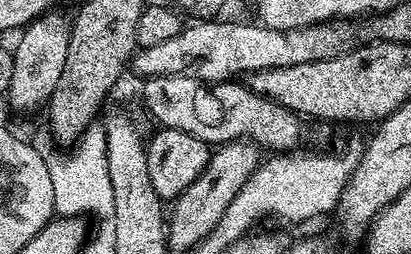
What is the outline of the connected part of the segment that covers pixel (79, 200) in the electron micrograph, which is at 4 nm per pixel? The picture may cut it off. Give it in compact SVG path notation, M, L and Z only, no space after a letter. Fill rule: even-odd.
M92 125L83 132L75 147L66 155L55 151L46 156L49 177L53 177L53 201L63 217L92 217L110 220L113 216L113 185L107 168L107 139L102 126Z

